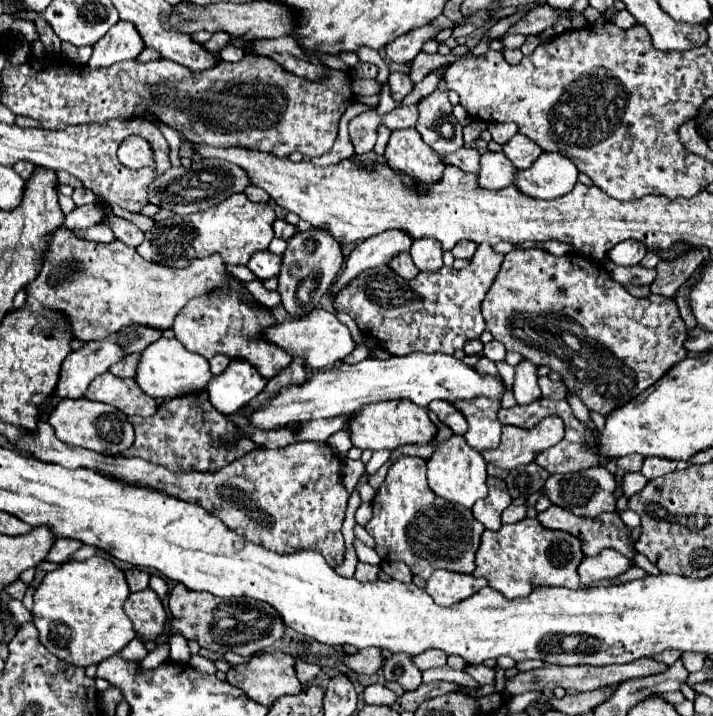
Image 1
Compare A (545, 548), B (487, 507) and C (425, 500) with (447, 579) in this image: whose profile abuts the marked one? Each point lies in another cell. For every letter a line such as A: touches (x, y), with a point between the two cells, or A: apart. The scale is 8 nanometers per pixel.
A: touches (481, 576)
B: apart
C: touches (449, 570)

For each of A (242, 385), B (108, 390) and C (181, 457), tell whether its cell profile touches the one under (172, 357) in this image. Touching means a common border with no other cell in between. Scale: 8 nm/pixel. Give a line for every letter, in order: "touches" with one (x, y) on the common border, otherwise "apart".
A: touches (207, 382)
B: touches (142, 390)
C: touches (187, 394)

